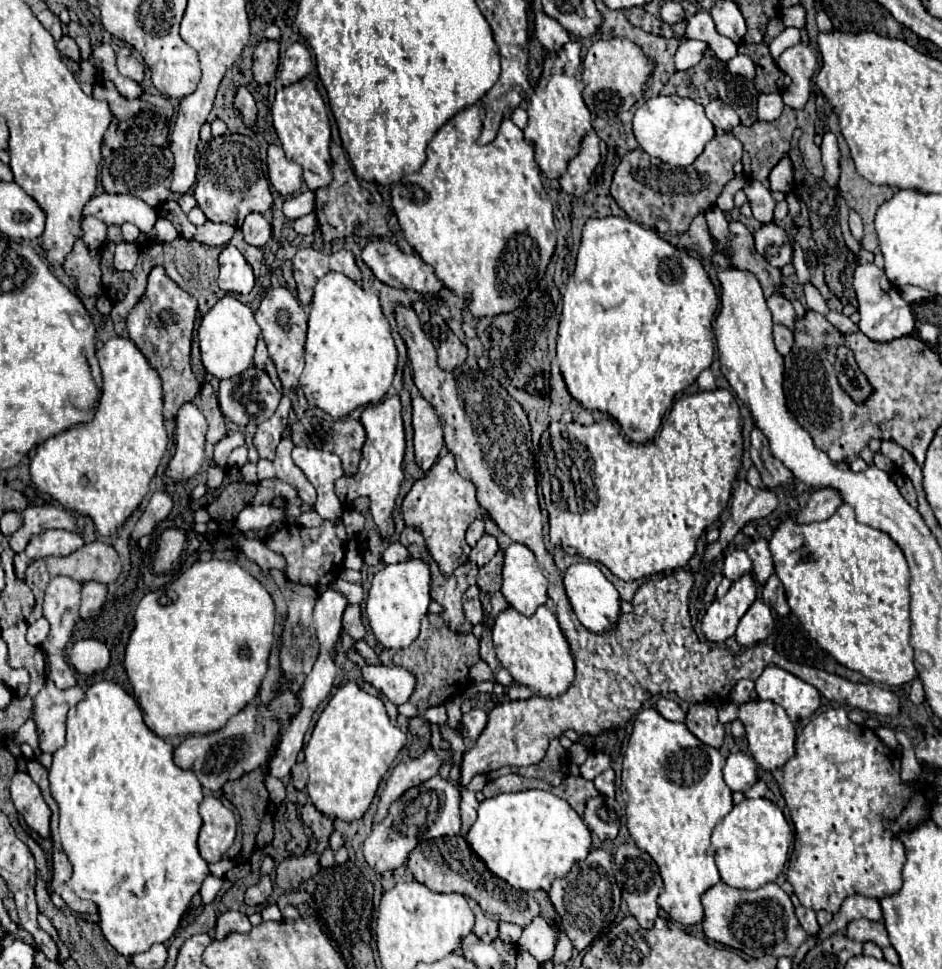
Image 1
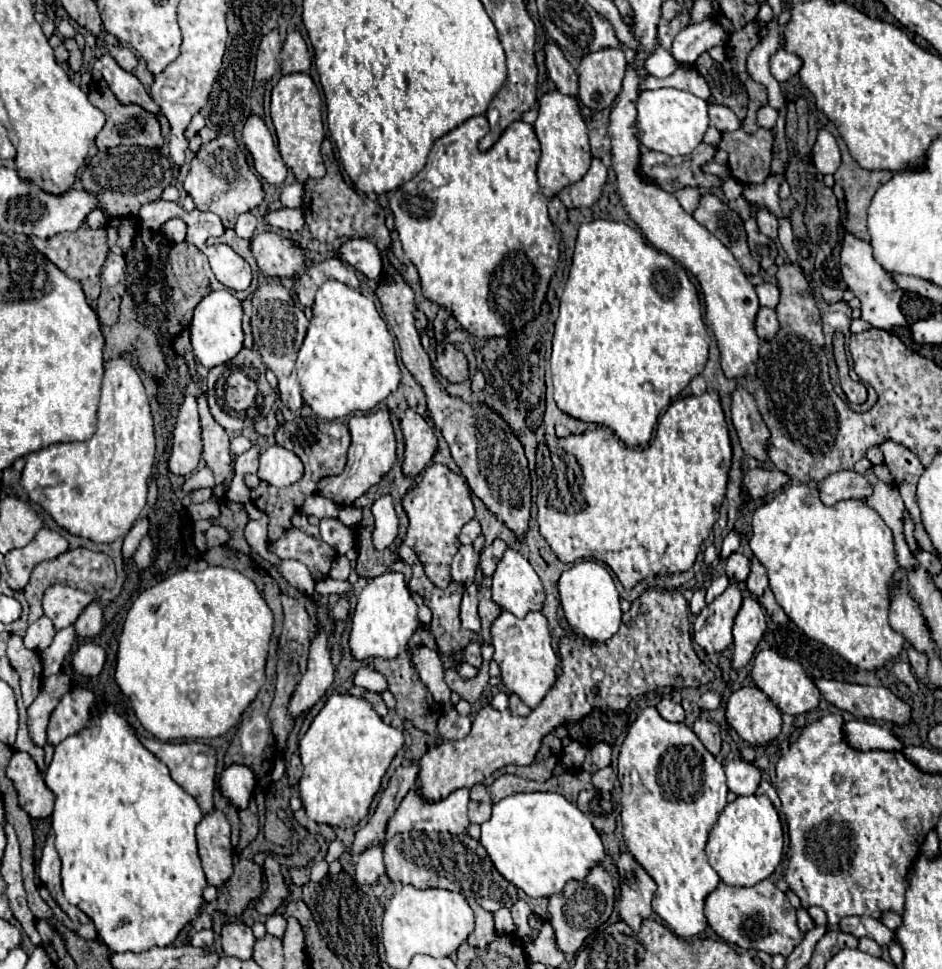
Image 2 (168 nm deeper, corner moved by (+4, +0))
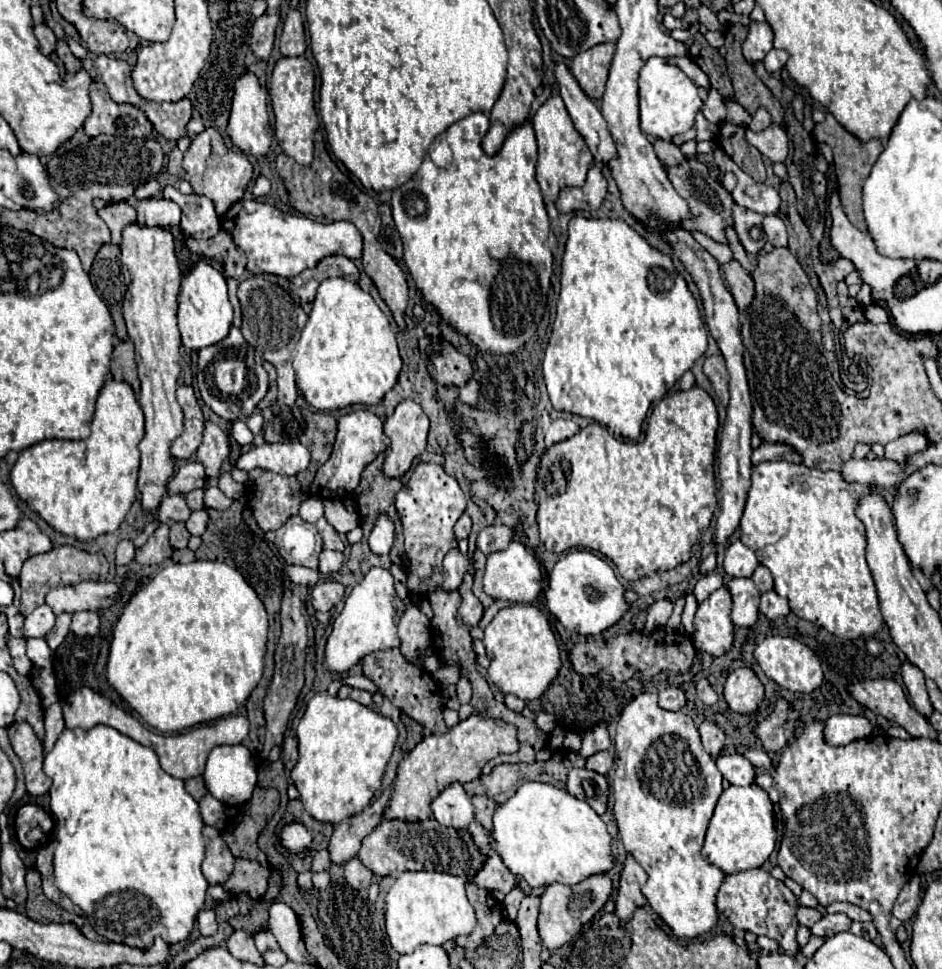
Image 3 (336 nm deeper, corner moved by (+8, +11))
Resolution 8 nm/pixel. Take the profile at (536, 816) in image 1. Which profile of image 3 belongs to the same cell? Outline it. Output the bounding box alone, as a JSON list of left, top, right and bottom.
[493,783,611,887]

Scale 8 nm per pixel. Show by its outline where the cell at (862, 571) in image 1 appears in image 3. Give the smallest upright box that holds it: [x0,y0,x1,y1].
[741,461,883,641]

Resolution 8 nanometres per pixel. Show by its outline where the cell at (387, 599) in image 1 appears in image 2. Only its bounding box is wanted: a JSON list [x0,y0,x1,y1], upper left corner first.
[349,572,417,660]

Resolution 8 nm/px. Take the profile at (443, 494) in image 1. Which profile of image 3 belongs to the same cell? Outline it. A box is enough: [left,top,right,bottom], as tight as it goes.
[395,463,467,595]

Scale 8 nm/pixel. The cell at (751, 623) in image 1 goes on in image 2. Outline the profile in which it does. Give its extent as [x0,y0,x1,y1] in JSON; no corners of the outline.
[730,596,765,681]

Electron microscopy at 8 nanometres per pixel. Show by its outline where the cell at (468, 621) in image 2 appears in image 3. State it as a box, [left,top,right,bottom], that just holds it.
[459,573,483,627]

